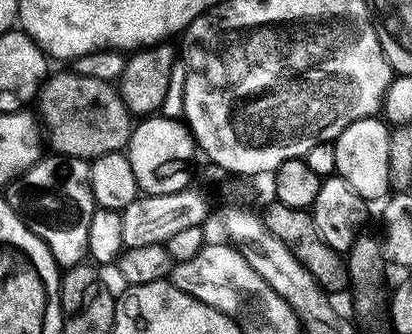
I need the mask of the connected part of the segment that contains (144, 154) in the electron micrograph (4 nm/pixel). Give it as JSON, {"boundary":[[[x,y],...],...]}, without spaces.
{"boundary":[[[148,115],[135,122],[132,134],[126,146],[126,152],[130,159],[130,167],[134,167],[134,179],[138,179],[138,187],[141,194],[150,196],[170,195],[172,192],[180,192],[189,188],[192,177],[192,156],[197,156],[198,146],[192,139],[192,132],[183,120],[171,121],[164,115]]]}

